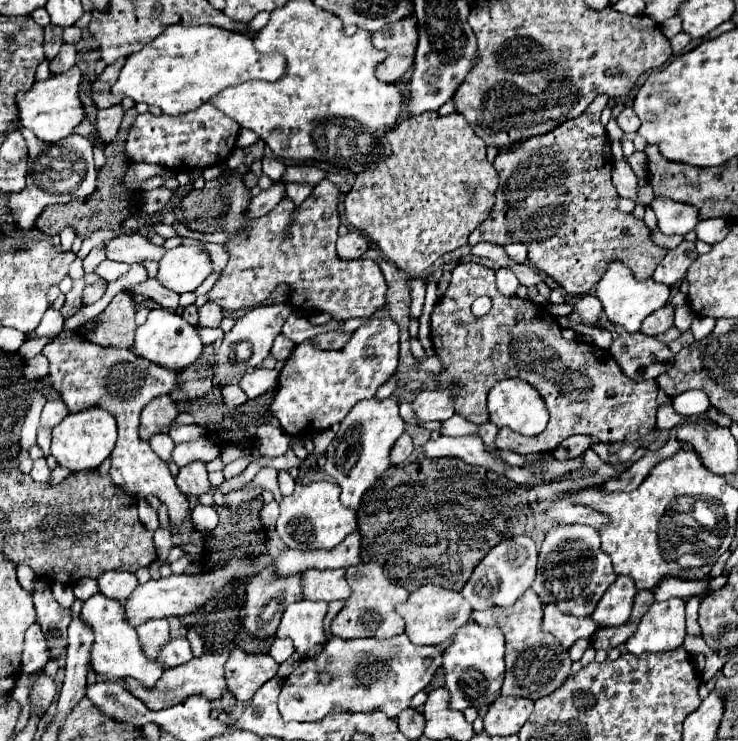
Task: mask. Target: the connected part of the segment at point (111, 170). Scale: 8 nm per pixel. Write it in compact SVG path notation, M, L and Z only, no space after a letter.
M136 108L126 110L118 138L104 146L106 166L102 170L98 170L96 192L88 198L80 198L76 202L68 202L68 204L60 204L60 206L50 206L50 210L44 210L40 214L40 218L36 220L36 228L40 228L40 232L44 232L48 236L56 236L62 232L62 228L70 226L76 230L76 234L80 238L88 238L96 230L120 230L124 220L128 220L130 216L136 216L140 212L140 208L142 208L140 190L128 188L124 184L124 176L126 176L128 166L130 166L130 158L124 152L124 140L128 138L128 130L132 128L132 122L136 120L136 116L138 116Z

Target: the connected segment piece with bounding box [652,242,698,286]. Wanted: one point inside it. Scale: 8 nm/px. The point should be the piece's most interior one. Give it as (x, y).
(672, 269)

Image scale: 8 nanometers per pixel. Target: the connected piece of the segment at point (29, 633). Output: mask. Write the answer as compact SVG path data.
M34 624L26 630L26 642L24 642L24 654L22 654L22 672L32 674L46 666L46 662L52 658L50 648L46 646L46 636L40 630L40 624Z

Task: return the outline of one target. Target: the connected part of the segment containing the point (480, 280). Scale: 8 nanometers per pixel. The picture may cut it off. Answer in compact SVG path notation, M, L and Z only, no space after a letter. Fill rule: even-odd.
M462 262L454 272L452 272L452 282L434 306L432 318L430 318L430 334L432 334L432 344L436 348L438 358L444 364L444 372L438 374L438 386L448 386L450 382L460 384L460 392L454 400L456 412L464 416L466 420L474 424L484 424L488 420L488 408L486 408L486 396L490 388L506 378L522 378L530 382L546 400L548 412L550 412L550 422L546 430L538 436L520 436L514 430L498 430L496 436L496 446L498 450L510 450L516 454L534 454L534 452L552 452L562 440L574 434L588 434L594 436L600 442L636 442L648 436L656 428L656 382L636 382L628 378L612 354L608 350L600 350L594 344L586 344L580 340L570 340L566 342L562 338L562 328L558 326L558 320L542 306L534 304L530 300L522 300L518 296L502 296L496 289L496 272L488 266L476 264L476 262ZM492 295L492 310L476 318L470 312L470 306L476 298L480 296Z

